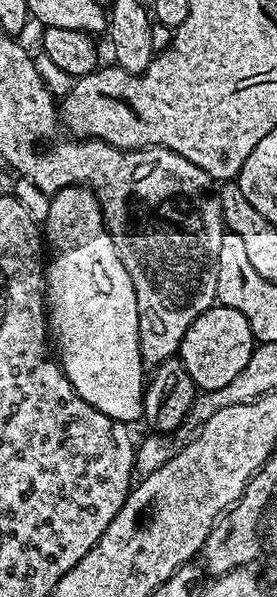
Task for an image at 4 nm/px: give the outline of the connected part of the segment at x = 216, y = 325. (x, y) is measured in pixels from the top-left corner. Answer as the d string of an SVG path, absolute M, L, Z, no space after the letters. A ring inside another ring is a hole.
M216 304L189 324L185 340L181 340L178 357L200 391L216 390L237 380L237 376L249 364L256 345L257 339L249 328L249 320L245 320L237 308Z

